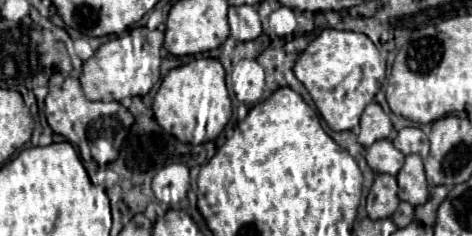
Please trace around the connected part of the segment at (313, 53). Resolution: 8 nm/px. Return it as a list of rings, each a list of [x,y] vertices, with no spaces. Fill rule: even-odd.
[[[326,28],[300,54],[294,74],[310,92],[326,124],[342,132],[358,126],[360,114],[374,100],[386,78],[386,62],[366,34]]]

